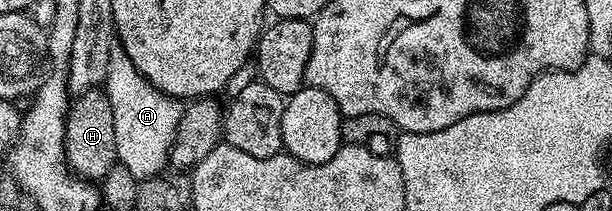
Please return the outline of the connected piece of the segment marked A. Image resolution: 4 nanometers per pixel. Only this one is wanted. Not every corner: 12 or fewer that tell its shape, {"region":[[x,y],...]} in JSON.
{"region":[[122,46],[105,91],[118,163],[160,175],[183,104],[152,86]]}

